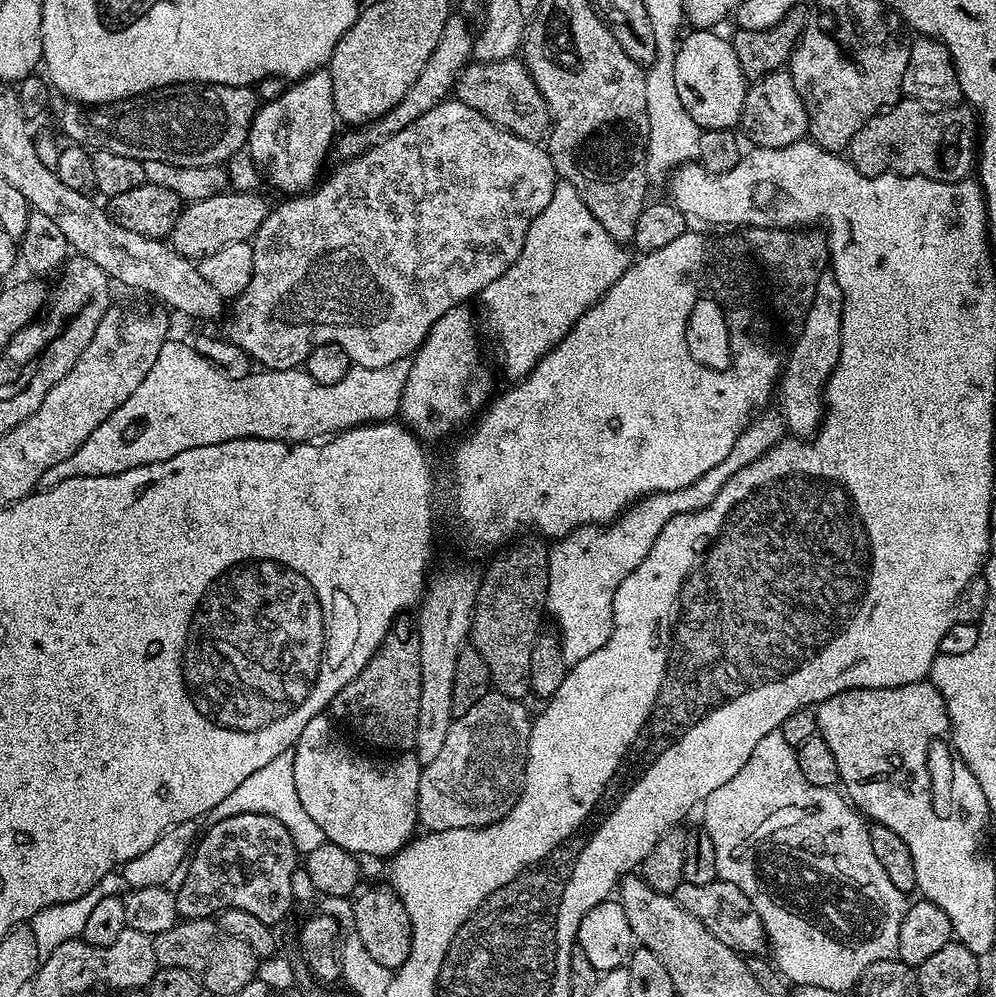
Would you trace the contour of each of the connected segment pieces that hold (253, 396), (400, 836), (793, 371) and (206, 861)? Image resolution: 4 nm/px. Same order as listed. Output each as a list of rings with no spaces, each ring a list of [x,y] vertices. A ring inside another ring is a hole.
[[[169,338],[165,340],[162,350],[158,354],[158,362],[154,362],[154,366],[150,366],[150,374],[146,374],[146,378],[142,378],[142,386],[138,386],[138,390],[134,390],[134,394],[130,394],[130,398],[126,398],[126,402],[122,402],[122,406],[118,406],[118,410],[114,410],[114,414],[110,414],[110,418],[106,418],[106,422],[102,422],[96,427],[94,434],[90,434],[90,438],[86,438],[86,442],[82,442],[82,446],[78,446],[78,450],[74,454],[70,454],[70,458],[66,458],[66,462],[58,462],[58,466],[50,466],[50,470],[46,470],[46,474],[40,476],[40,488],[52,488],[59,480],[74,478],[75,476],[109,476],[110,474],[118,474],[143,464],[153,464],[154,462],[162,462],[166,458],[174,458],[174,454],[178,454],[182,450],[194,450],[194,446],[210,446],[211,444],[221,444],[222,442],[241,440],[242,438],[316,442],[321,438],[331,438],[338,432],[346,431],[347,428],[357,428],[360,424],[392,422],[397,419],[400,403],[402,402],[402,392],[410,372],[411,363],[408,360],[399,360],[390,366],[378,366],[377,368],[357,368],[353,366],[334,386],[322,386],[322,382],[314,382],[314,378],[310,378],[310,374],[300,368],[287,368],[277,372],[253,370],[246,378],[235,380],[234,378],[226,378],[226,374],[222,374],[209,360],[202,358],[202,354],[198,354],[198,350],[191,343],[183,344],[180,340]]]
[[[328,714],[306,722],[294,745],[298,802],[322,826],[325,841],[336,843],[360,858],[390,858],[401,852],[418,832],[420,760],[412,752],[363,756],[340,737],[339,731]]]
[[[825,270],[822,278],[818,278],[814,302],[810,302],[810,310],[806,310],[806,318],[799,325],[800,333],[792,344],[792,353],[783,361],[782,375],[778,381],[780,408],[784,411],[783,427],[788,427],[793,437],[811,437],[824,419],[824,387],[842,350],[843,309],[842,286],[838,286],[838,278],[834,278],[831,270]]]
[[[234,814],[225,820],[215,821],[208,833],[199,837],[190,859],[187,861],[188,873],[176,894],[178,914],[185,920],[207,920],[215,917],[228,908],[246,910],[246,914],[254,914],[258,922],[269,926],[277,926],[294,908],[290,878],[294,878],[294,870],[298,867],[298,853],[294,846],[294,838],[278,818],[270,818],[266,814]]]

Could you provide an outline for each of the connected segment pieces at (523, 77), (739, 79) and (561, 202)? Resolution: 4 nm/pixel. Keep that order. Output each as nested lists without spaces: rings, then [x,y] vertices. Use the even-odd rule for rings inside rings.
[[[523,59],[472,62],[460,73],[454,89],[455,99],[478,110],[490,122],[523,140],[543,141],[548,135],[550,117],[544,95],[536,89],[534,78],[528,73]]]
[[[692,30],[689,33],[681,39],[674,58],[674,86],[678,86],[678,98],[682,98],[682,106],[686,106],[690,118],[694,118],[700,129],[735,129],[740,123],[748,84],[742,74],[742,66],[738,66],[738,54],[734,54],[732,41],[727,35],[719,36],[716,30]]]
[[[560,182],[557,183],[554,194],[550,198],[550,206],[534,218],[530,230],[526,234],[526,242],[522,246],[522,254],[490,286],[486,286],[479,294],[479,303],[484,303],[484,320],[488,323],[488,332],[496,339],[496,348],[500,351],[500,364],[504,372],[509,376],[509,381],[519,382],[523,380],[530,370],[549,352],[562,338],[576,325],[578,318],[586,314],[599,300],[622,278],[622,274],[628,269],[630,257],[629,249],[620,244],[606,230],[602,228],[602,222],[586,210],[586,202],[574,190],[574,186]]]

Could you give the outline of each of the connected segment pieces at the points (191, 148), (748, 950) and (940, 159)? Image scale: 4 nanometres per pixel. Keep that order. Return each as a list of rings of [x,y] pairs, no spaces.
[[[167,84],[165,88],[155,88],[153,92],[144,92],[141,96],[131,96],[125,100],[116,100],[113,104],[98,104],[88,107],[75,102],[64,102],[64,105],[56,112],[56,120],[60,123],[60,128],[69,137],[71,143],[81,146],[87,146],[89,149],[95,150],[105,148],[110,150],[110,154],[126,154],[126,158],[134,158],[151,162],[157,160],[160,164],[172,164],[173,169],[177,168],[193,168],[194,166],[220,166],[228,160],[236,151],[243,149],[248,143],[248,131],[252,125],[252,119],[256,117],[258,107],[258,97],[251,87],[245,86],[235,88],[229,84]]]
[[[718,878],[706,886],[680,884],[674,895],[678,906],[694,914],[694,918],[698,918],[698,922],[702,922],[702,926],[706,926],[706,930],[710,930],[710,934],[718,938],[718,942],[741,954],[760,954],[765,951],[764,923],[758,918],[758,910],[754,910],[750,898],[746,898],[746,894],[738,890],[738,886]]]
[[[901,98],[896,101],[890,108],[885,108],[882,112],[877,112],[863,126],[862,130],[858,130],[858,134],[854,134],[851,144],[848,145],[846,152],[850,157],[852,164],[863,176],[881,176],[887,172],[894,172],[898,176],[925,176],[931,180],[941,180],[942,182],[958,182],[959,180],[969,179],[973,175],[974,169],[978,164],[978,120],[974,115],[971,107],[956,108],[960,106],[948,106],[943,109],[941,116],[928,116],[930,111],[927,103],[914,100],[911,98]]]

